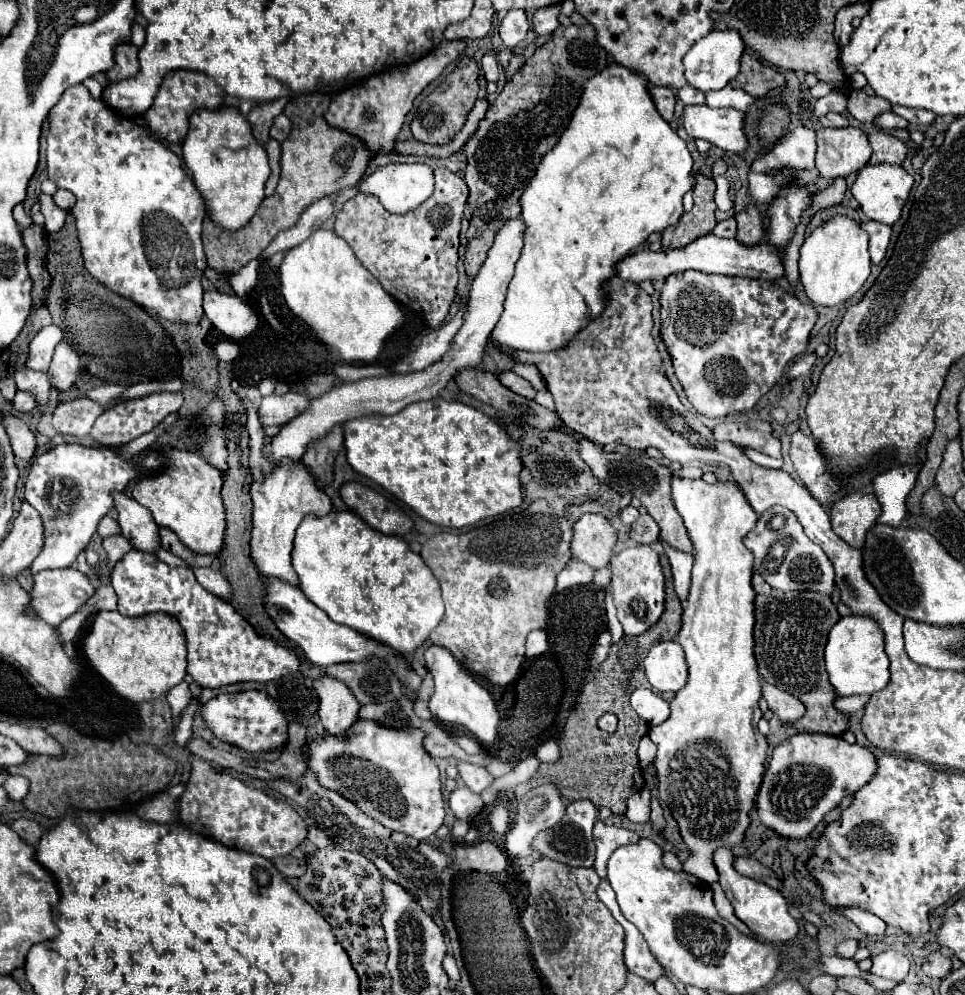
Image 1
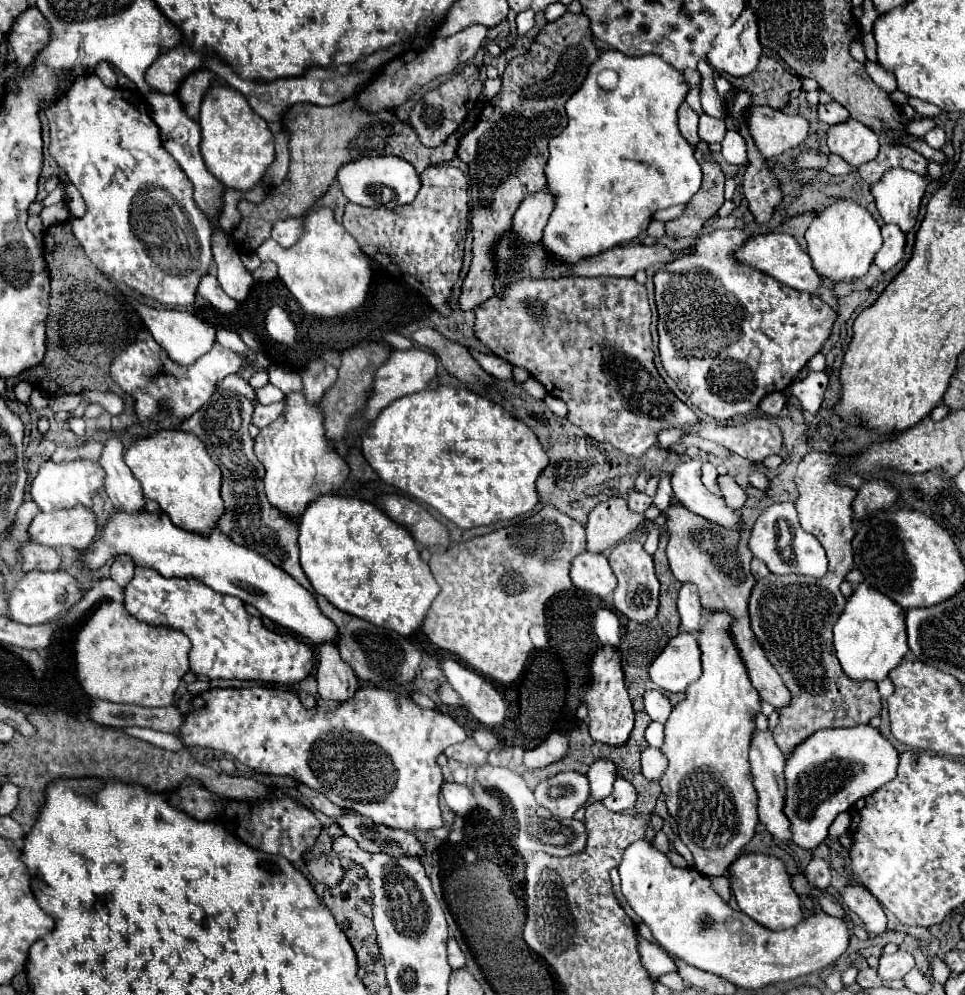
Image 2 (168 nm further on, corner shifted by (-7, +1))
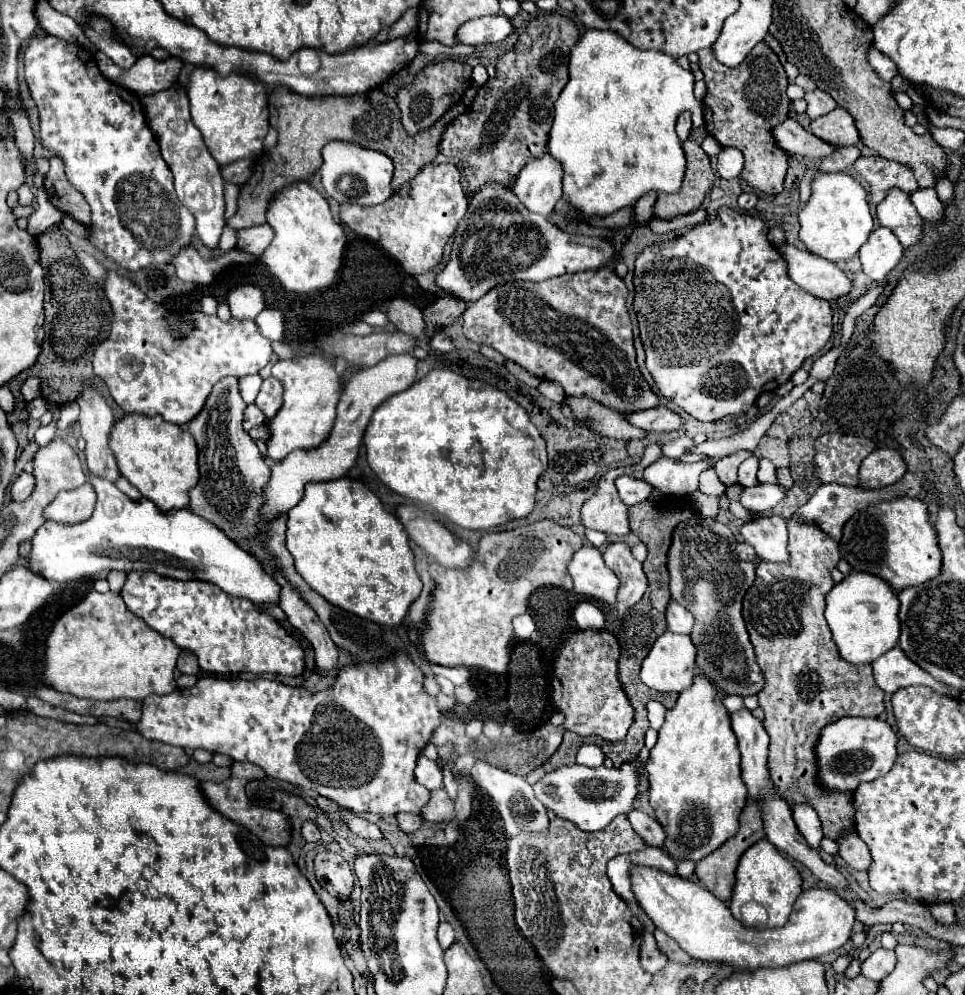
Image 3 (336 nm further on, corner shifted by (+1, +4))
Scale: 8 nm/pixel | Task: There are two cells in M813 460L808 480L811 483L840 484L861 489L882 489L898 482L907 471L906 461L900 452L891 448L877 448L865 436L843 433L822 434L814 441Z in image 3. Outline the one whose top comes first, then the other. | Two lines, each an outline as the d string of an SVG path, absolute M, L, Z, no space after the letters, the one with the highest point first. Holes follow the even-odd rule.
M843 433L822 434L814 441L813 460L808 480L811 483L840 484L849 487L859 487L859 468L868 454L877 450L874 442L865 436L855 436Z
M880 447L862 461L859 468L861 489L882 489L898 482L906 474L907 465L900 452Z

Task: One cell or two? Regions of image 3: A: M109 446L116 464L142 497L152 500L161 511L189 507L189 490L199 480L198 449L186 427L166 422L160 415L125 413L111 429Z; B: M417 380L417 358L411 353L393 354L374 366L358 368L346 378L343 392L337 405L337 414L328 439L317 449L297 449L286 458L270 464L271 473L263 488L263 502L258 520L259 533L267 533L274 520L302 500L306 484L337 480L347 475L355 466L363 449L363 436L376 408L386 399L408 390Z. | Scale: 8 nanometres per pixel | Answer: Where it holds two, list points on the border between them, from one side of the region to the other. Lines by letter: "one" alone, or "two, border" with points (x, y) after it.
A: one
B: one

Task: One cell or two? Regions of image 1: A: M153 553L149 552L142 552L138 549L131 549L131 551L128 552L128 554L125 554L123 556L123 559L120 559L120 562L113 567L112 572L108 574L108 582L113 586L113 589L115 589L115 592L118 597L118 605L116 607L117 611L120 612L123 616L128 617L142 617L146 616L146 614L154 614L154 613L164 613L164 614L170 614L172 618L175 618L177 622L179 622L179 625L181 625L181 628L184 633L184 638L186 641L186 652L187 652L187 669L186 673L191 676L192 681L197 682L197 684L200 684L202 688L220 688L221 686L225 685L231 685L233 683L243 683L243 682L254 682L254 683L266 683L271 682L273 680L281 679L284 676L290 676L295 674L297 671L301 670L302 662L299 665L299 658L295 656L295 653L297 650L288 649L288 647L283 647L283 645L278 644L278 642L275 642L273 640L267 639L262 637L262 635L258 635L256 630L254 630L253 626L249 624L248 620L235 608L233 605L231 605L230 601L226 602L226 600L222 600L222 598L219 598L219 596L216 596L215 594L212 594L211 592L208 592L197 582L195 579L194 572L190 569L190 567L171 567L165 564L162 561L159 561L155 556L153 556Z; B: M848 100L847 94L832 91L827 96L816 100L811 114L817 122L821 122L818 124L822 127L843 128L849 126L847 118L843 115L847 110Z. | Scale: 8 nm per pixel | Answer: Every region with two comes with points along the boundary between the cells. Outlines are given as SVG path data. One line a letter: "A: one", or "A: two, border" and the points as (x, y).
A: one
B: two, border (842, 114), (829, 111), (815, 118)

